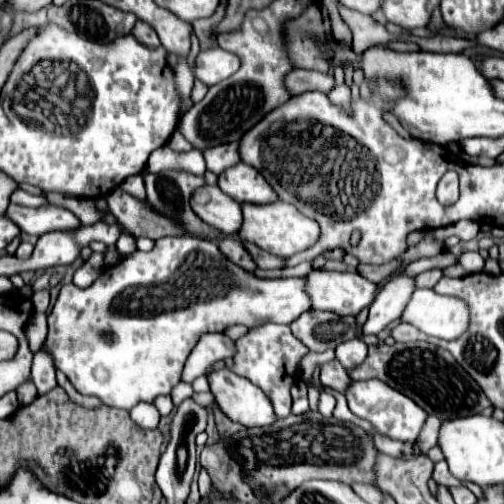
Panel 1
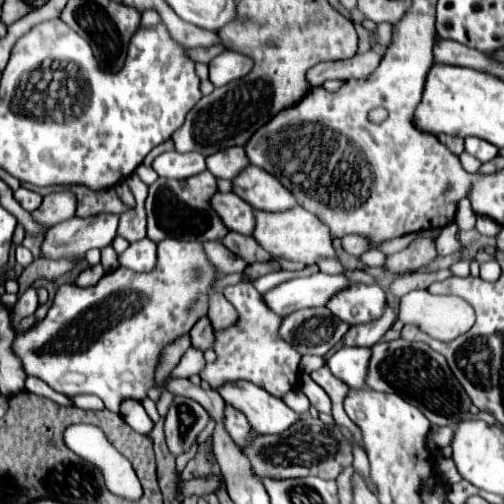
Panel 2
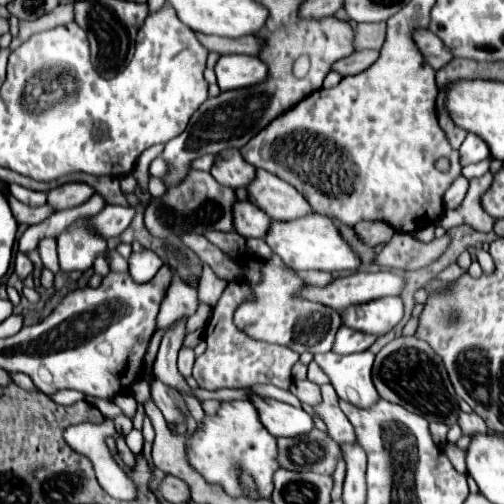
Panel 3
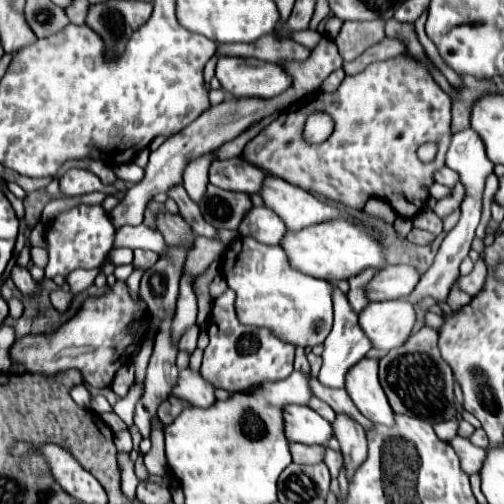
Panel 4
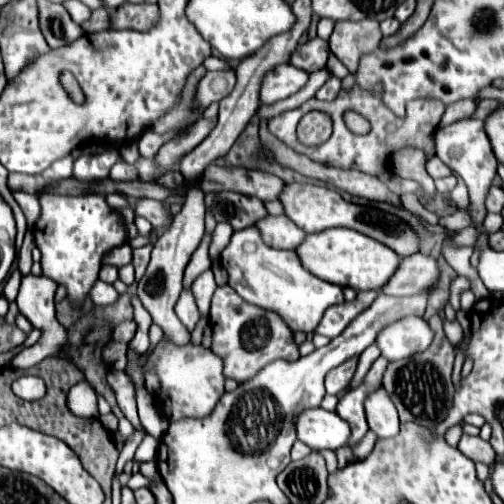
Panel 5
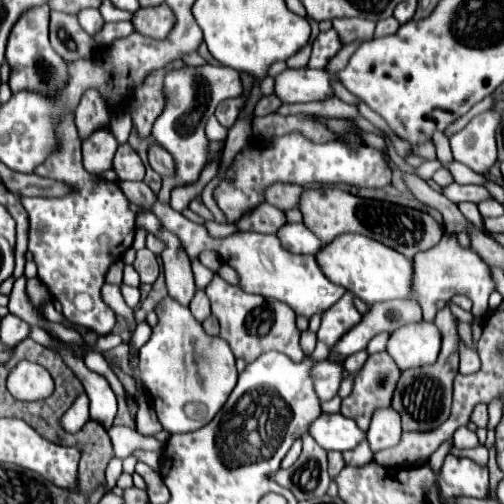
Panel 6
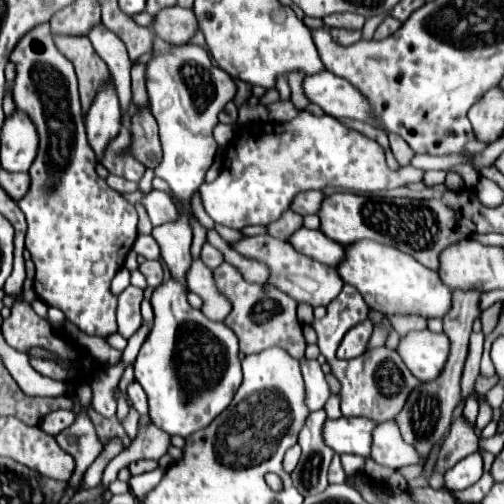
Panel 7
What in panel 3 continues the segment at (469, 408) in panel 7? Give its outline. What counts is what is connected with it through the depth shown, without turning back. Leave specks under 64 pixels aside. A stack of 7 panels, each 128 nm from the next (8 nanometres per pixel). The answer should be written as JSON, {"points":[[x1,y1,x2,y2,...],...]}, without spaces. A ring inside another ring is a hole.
{"points":[[446,444,446,446,444,446,444,454,448,456,448,460,452,462,452,466,454,466,454,468,456,468,458,472,466,474,466,462,464,462,464,450,456,448,456,444]]}

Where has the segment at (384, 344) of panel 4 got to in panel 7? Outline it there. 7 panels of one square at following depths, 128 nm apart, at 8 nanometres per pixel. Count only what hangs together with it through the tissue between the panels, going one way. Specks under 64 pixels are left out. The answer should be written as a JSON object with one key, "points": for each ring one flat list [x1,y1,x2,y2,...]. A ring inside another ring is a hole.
{"points":[[426,328,424,332,408,332,408,336,402,336,396,352,420,382,430,382,442,372,448,348,450,340,446,334,436,334]]}

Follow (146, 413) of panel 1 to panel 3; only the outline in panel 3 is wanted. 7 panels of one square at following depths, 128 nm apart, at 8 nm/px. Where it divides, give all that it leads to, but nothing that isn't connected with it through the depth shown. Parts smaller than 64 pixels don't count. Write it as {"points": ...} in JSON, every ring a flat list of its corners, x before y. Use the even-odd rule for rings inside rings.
{"points":[[120,392,120,394,114,398,114,404,118,404,118,406,120,406,120,410,122,410,122,414,124,414,124,416,128,416,130,420,134,418,138,404,136,404,136,400,134,400,130,394],[132,428,132,432,126,436,126,444,128,444,128,448,132,450,132,452,142,452,142,442,144,442,144,436,142,436,142,432,140,430,136,430,136,428]]}

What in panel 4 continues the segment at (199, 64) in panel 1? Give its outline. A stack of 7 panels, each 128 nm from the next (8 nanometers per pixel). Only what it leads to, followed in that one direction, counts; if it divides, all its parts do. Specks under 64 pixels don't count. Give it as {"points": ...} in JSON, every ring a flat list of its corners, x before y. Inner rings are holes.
{"points":[[220,56,216,78,222,84,222,90,234,98,272,98,292,84,292,78,278,64,264,62,262,66,254,66,252,58,238,56]]}

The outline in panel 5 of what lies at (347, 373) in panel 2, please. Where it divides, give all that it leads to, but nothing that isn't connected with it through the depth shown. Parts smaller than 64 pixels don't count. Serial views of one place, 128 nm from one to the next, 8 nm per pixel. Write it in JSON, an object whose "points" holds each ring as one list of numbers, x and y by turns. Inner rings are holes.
{"points":[[384,386,376,388,376,392,368,396,368,400,364,402,364,410,366,410,368,426,376,432,378,438,392,438,398,434,400,430,398,412,388,392,384,392]]}

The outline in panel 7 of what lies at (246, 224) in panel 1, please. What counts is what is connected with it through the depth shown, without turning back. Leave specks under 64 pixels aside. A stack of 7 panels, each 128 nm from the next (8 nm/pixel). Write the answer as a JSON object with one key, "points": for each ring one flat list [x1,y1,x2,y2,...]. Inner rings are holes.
{"points":[[360,240,344,248,344,252,348,252,348,260,336,270,346,284,358,288,372,310,382,314,420,314,424,318,442,318,448,312,452,292,440,282,436,272,424,268,412,256,374,240]]}

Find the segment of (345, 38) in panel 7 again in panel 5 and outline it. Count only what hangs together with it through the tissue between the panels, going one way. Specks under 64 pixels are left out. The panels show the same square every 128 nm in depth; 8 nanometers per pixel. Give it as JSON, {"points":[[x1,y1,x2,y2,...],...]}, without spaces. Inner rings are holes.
{"points":[[312,38,306,44,298,44,296,52,292,52,292,60,288,64,304,70,304,72,316,72,318,68,324,68,328,60,328,42,322,38]]}

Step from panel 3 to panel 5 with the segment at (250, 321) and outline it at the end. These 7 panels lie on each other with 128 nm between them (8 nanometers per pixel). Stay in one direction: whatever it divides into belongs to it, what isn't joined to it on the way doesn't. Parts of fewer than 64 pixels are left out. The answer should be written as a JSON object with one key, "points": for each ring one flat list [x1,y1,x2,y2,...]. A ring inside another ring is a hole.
{"points":[[254,226,234,232,230,244,222,252,222,266,228,272,228,284,238,292,240,298,244,298,244,302,270,308,282,316,292,332,312,334,316,324,320,324,326,308,344,302,340,286,320,280,304,270,294,250,276,250,266,246]]}

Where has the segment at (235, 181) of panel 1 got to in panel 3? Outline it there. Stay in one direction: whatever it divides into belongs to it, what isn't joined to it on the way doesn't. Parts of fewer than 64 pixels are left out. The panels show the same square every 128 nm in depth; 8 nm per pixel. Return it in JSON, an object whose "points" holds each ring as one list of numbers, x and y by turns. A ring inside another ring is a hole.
{"points":[[262,168,256,170,256,176,246,190,248,200,264,210,272,220,296,220,312,214,312,208,296,188]]}

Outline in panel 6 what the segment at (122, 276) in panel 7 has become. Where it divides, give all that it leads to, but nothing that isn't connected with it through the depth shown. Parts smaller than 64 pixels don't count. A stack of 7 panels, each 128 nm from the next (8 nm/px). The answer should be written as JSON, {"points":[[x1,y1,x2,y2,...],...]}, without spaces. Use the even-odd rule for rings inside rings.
{"points":[[104,284,102,296,104,296,106,304,108,304,118,316,122,316,122,318,128,322,128,330,130,330,130,340,128,340,128,344,132,344,132,334,134,334,134,328,136,328,134,310,124,302,124,298,122,298,122,294,120,294,120,286,116,286,116,284]]}

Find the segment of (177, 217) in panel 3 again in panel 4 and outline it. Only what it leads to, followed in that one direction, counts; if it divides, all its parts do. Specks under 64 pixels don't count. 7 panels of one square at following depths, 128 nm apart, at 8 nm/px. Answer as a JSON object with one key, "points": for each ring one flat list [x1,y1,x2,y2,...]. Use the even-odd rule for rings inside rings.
{"points":[[208,184,204,200,200,200,200,212,204,220,214,228,226,230,238,230,238,224,250,208,252,202,246,194,220,190,212,184]]}

